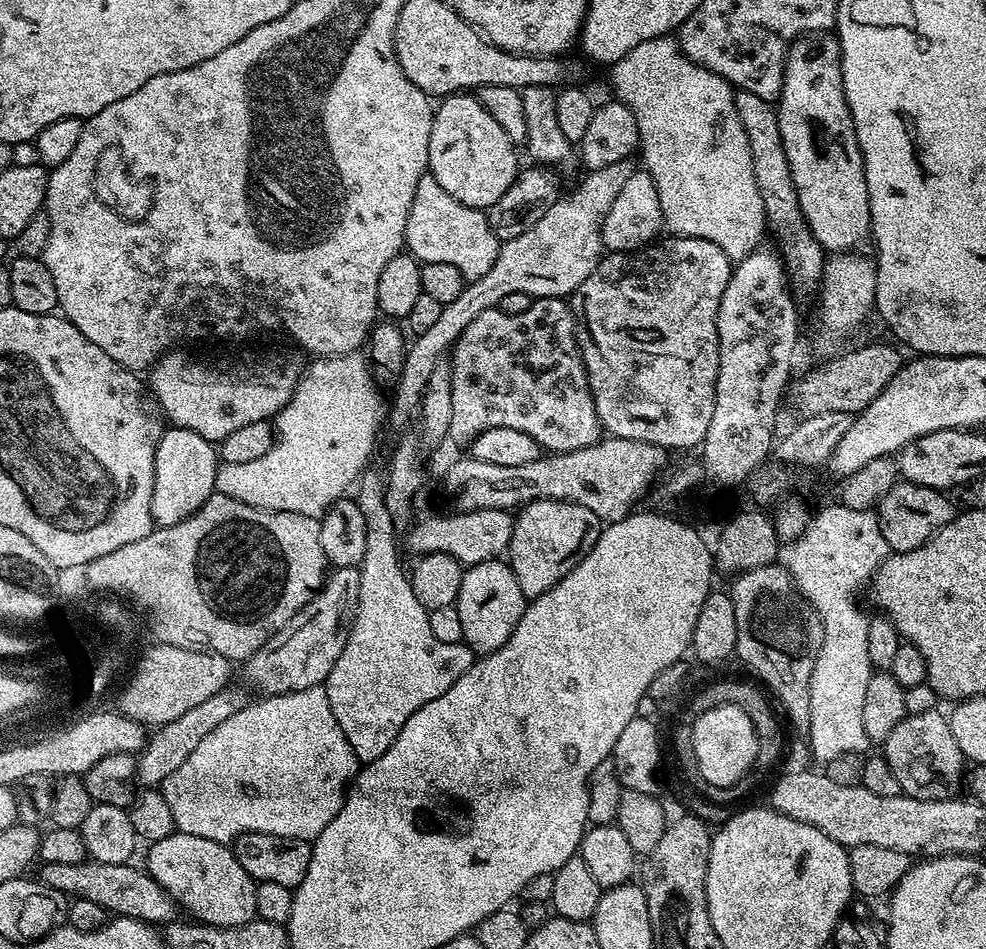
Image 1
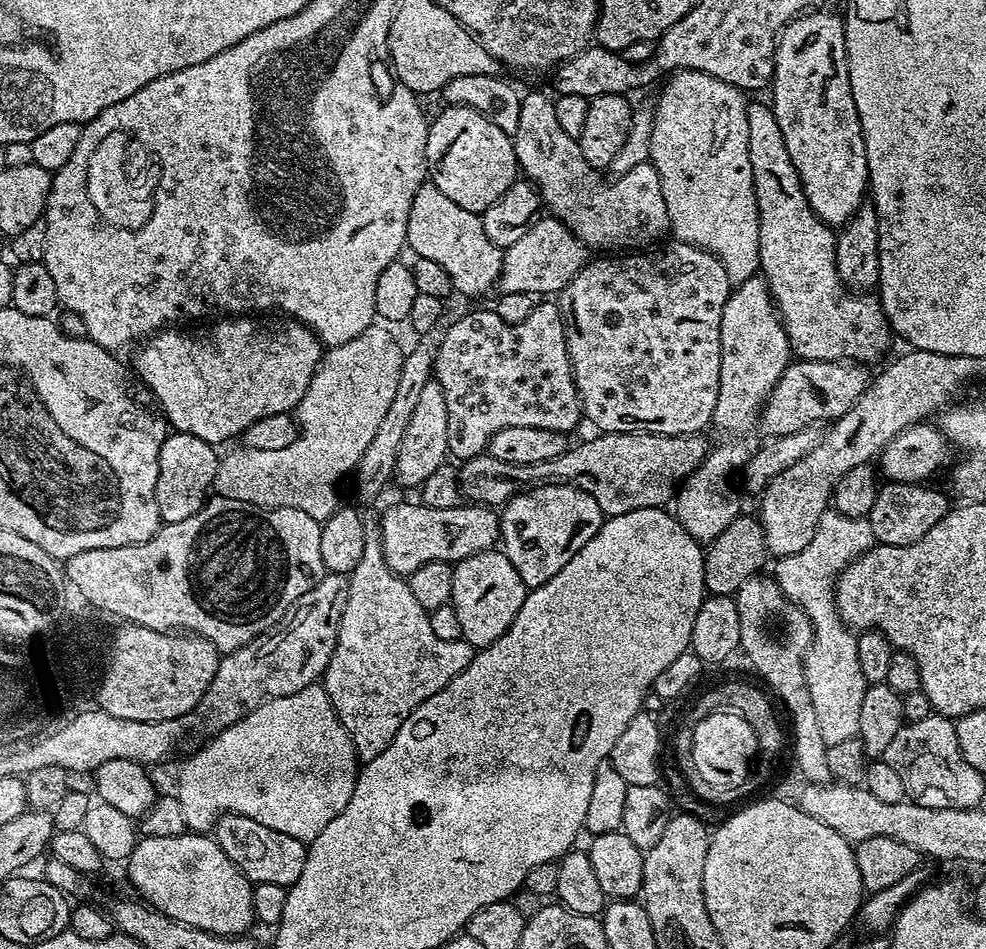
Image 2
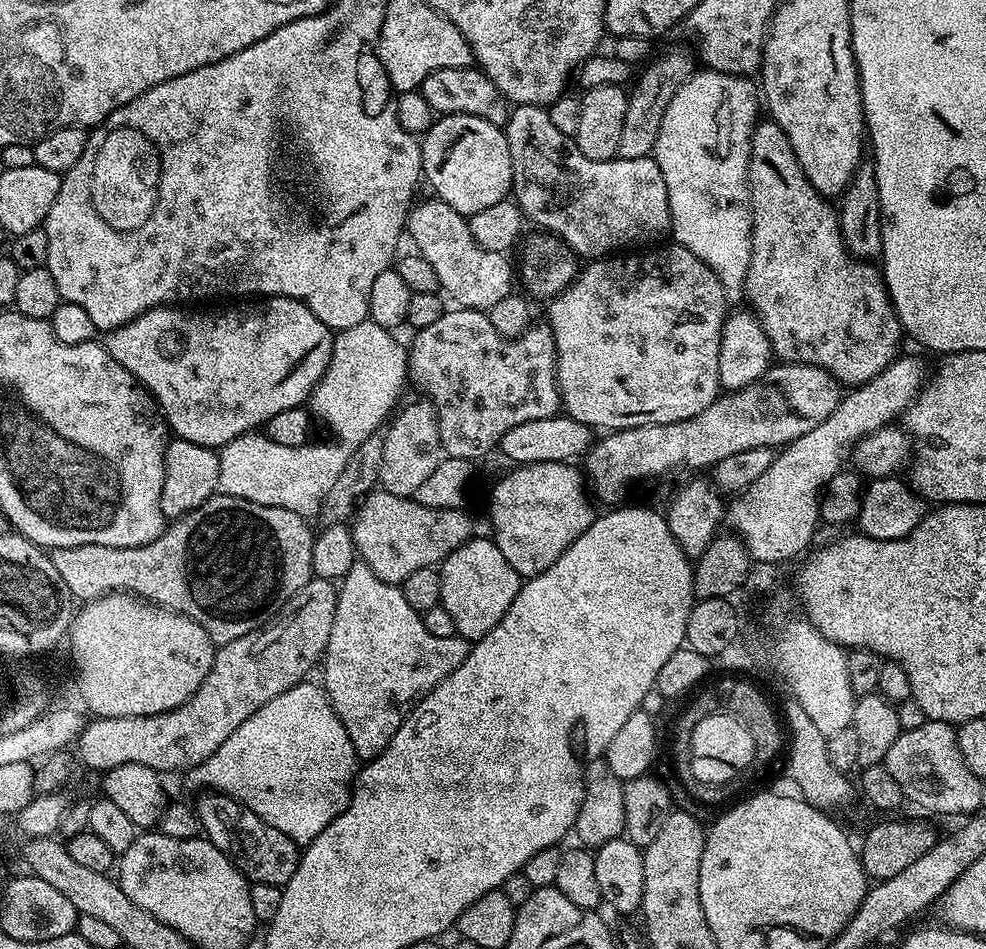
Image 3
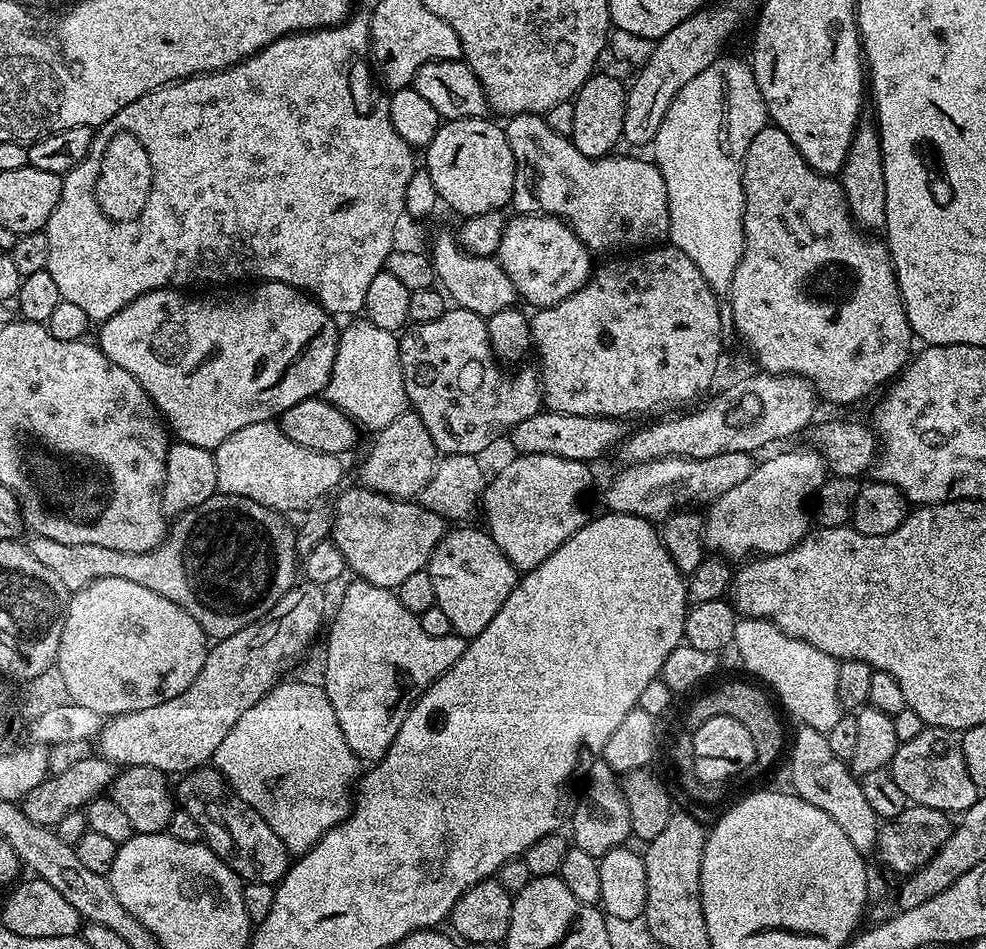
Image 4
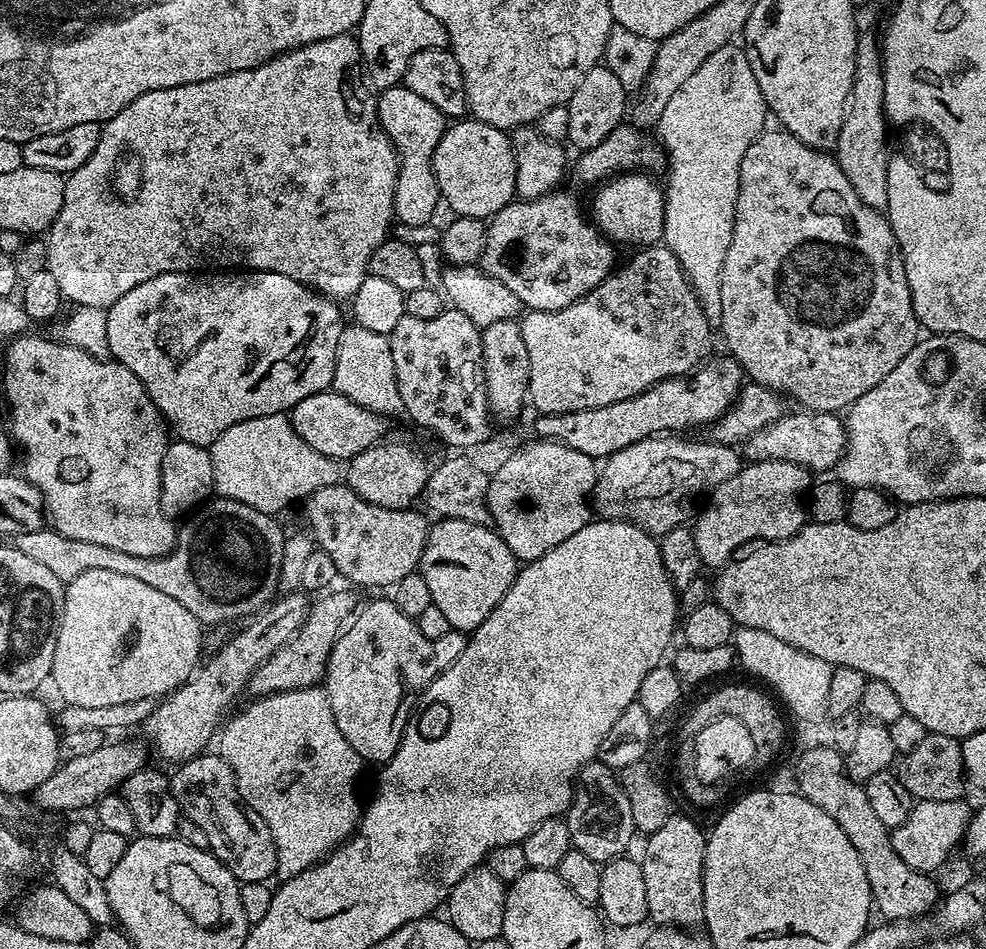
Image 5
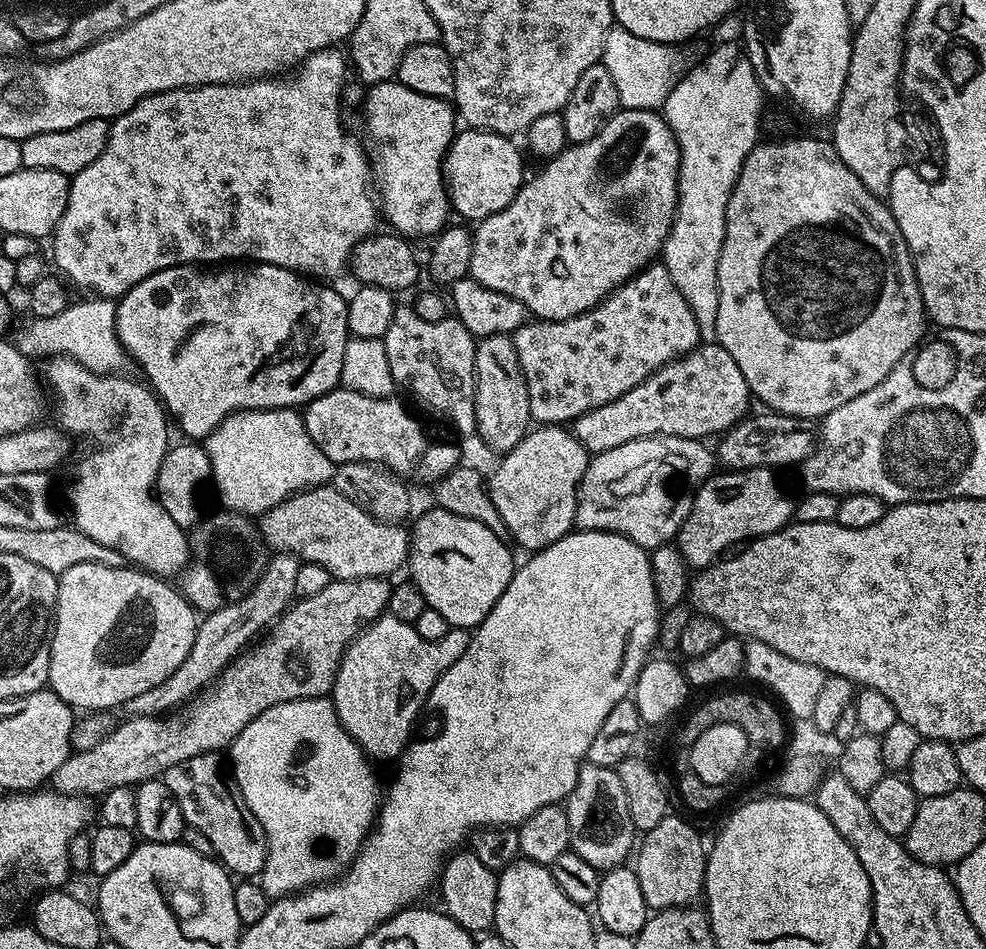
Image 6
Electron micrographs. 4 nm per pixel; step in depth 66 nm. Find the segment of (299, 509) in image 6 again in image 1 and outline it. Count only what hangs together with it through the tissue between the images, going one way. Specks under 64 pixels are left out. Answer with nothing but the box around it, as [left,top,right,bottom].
[407,509,513,566]

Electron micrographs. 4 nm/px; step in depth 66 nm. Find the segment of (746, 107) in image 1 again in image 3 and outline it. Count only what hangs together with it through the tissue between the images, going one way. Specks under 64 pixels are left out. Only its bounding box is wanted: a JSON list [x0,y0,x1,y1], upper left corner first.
[742,118,902,386]

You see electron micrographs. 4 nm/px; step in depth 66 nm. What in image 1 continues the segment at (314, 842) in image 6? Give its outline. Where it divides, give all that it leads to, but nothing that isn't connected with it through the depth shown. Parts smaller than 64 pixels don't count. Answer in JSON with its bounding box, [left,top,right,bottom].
[162,686,358,845]

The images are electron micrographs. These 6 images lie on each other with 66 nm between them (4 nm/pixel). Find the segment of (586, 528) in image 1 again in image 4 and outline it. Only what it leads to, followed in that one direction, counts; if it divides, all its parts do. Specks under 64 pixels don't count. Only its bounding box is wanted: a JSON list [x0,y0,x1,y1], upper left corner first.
[482,454,592,573]

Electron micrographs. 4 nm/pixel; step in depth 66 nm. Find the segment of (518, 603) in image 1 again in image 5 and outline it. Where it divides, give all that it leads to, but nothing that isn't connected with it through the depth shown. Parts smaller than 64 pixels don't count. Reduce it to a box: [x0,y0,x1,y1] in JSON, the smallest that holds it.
[418,518,518,634]

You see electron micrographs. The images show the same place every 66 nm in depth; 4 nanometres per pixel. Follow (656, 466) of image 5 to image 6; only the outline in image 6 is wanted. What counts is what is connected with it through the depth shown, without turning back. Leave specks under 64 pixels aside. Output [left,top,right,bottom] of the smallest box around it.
[576,436,718,550]

